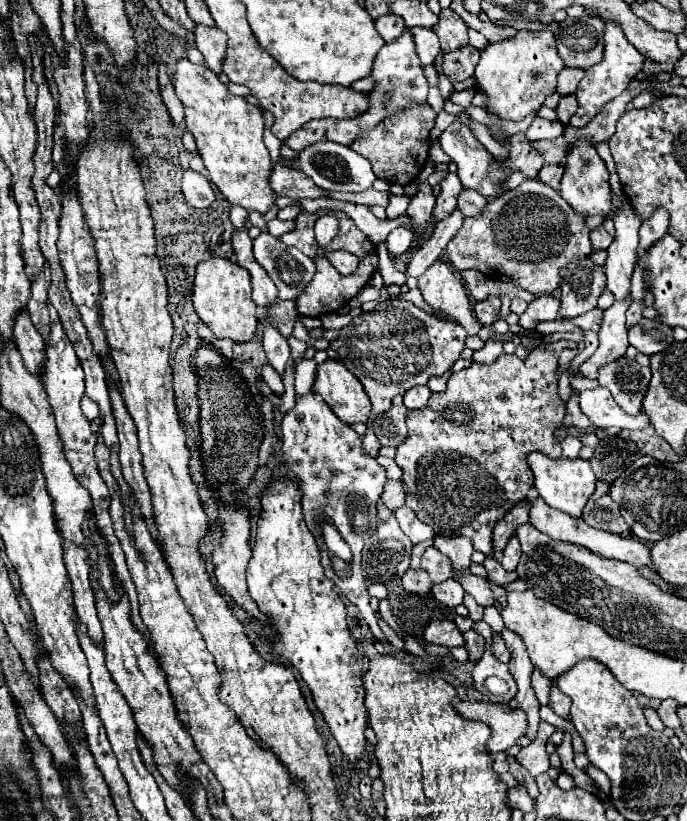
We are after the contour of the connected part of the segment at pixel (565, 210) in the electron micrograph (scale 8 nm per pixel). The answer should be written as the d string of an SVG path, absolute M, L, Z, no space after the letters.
M524 181L498 199L490 199L478 215L464 217L464 225L448 243L446 255L456 269L478 269L488 277L526 287L534 295L550 295L560 287L560 269L574 259L588 257L590 251L586 217L578 215L552 187Z

